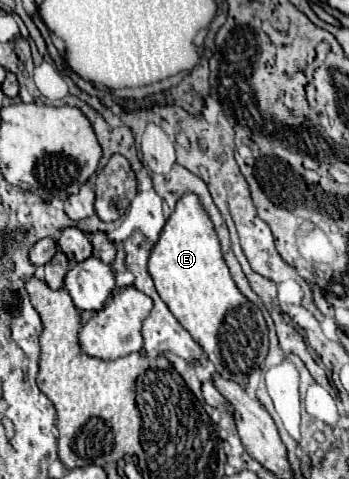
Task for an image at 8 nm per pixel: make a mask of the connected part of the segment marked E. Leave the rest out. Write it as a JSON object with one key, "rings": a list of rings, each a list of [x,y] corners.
{"rings":[[[186,192],[176,202],[174,212],[152,248],[148,270],[160,298],[200,344],[218,374],[236,384],[246,384],[248,370],[266,358],[268,326],[262,310],[254,306],[232,280],[222,258],[214,224],[194,192]]]}

